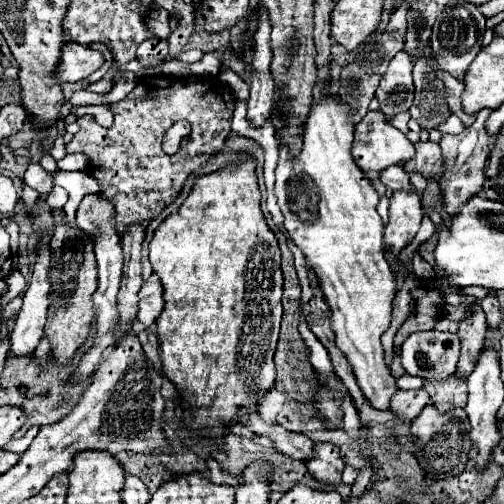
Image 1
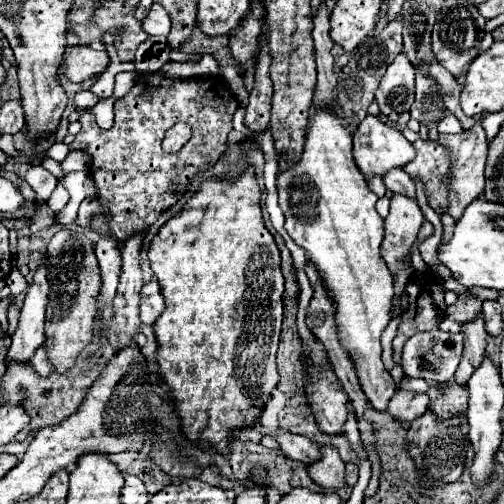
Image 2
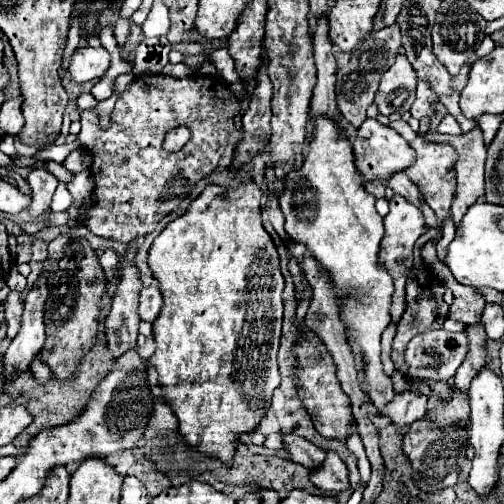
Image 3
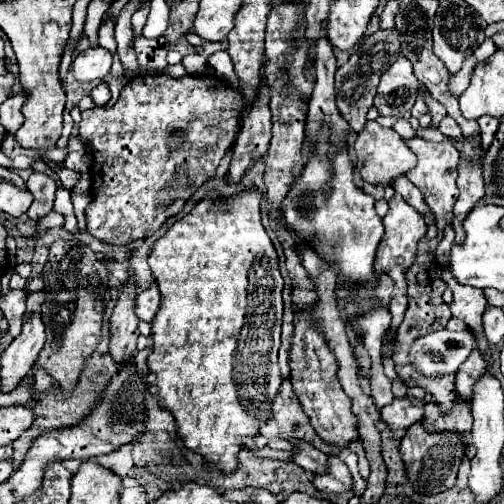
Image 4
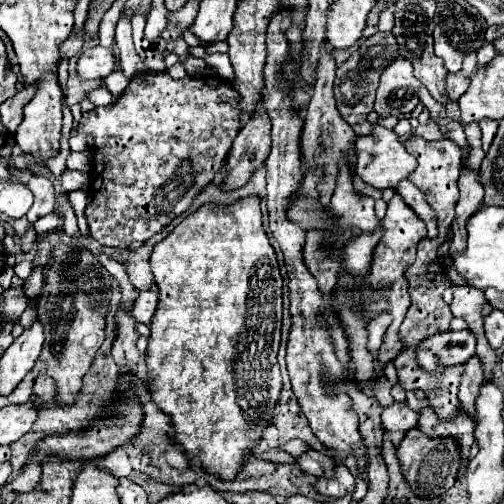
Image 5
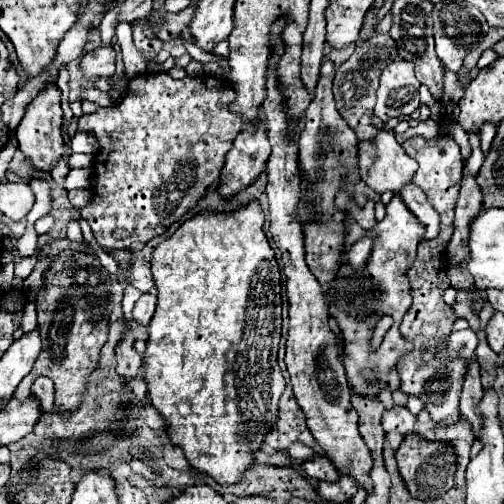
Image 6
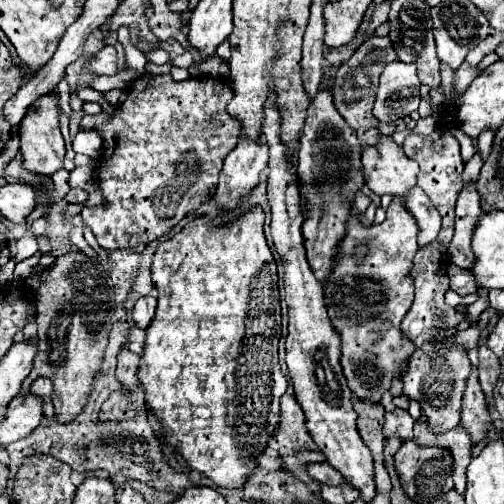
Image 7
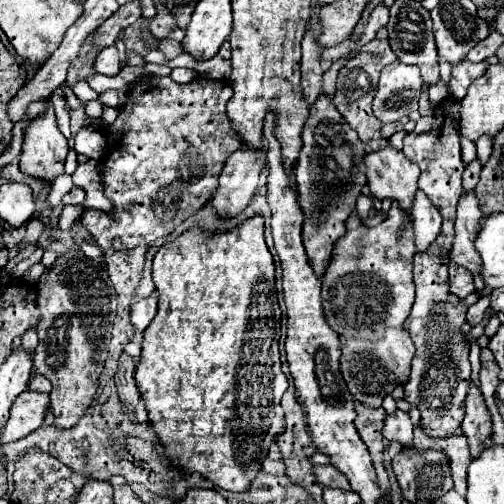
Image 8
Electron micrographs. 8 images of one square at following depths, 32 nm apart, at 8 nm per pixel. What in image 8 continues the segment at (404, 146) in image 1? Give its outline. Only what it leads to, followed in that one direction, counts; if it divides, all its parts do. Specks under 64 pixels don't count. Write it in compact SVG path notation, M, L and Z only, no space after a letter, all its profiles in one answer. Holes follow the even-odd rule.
M390 144L364 158L368 164L368 186L378 200L398 202L412 220L412 200L418 190L420 168L412 164L402 152L396 152Z

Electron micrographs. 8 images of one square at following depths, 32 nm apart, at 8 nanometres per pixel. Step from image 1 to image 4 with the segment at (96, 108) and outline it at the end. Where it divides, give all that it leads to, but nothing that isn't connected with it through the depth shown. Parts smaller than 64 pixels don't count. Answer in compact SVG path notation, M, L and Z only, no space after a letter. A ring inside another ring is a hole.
M110 74L104 77L103 81L108 84L109 89L112 93L111 99L106 105L103 106L103 108L111 108L117 102L121 90L127 85L128 82L125 81L124 75L113 76Z

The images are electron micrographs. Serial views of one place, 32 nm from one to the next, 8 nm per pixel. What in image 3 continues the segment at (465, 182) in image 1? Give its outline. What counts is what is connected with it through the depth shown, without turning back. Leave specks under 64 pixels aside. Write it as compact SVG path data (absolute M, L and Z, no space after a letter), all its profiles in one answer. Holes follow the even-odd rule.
M474 128L468 134L460 136L446 136L440 132L426 132L428 140L450 144L458 152L456 170L456 196L452 202L452 220L460 224L464 212L484 196L484 160L486 160L486 146L480 128Z

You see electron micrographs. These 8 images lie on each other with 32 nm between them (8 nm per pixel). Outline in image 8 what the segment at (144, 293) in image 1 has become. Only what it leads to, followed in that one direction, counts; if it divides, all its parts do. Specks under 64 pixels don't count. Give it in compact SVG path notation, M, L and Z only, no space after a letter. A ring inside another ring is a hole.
M156 296L144 298L144 300L136 300L130 308L130 318L132 318L132 326L138 332L144 332L148 328L148 324L154 320L156 316Z

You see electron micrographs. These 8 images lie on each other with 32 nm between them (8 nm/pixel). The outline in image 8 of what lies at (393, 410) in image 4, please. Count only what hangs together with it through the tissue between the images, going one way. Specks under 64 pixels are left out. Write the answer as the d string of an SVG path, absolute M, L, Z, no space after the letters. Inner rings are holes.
M396 410L394 414L388 414L382 434L388 442L398 442L402 448L412 448L412 422L410 422L410 416L402 410Z

